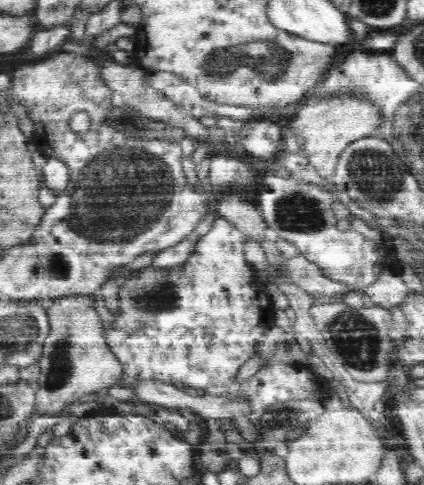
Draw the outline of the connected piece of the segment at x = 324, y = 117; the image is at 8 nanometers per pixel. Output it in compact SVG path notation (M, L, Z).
M338 94L323 100L307 101L297 109L292 123L288 127L303 142L303 153L317 173L330 178L340 157L350 143L364 137L379 136L379 127L384 123L384 116L380 114L378 106L370 100L349 94Z

